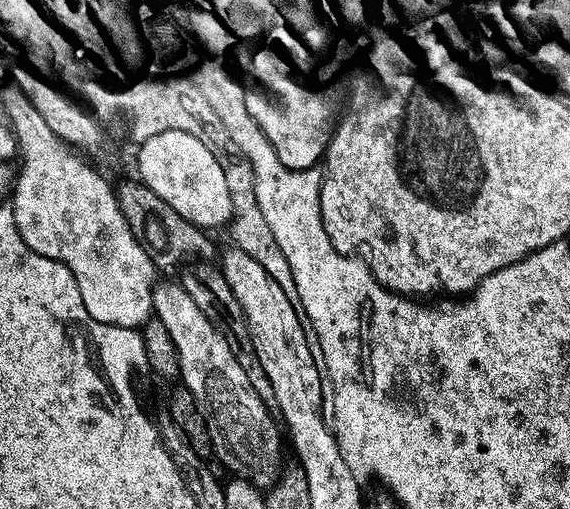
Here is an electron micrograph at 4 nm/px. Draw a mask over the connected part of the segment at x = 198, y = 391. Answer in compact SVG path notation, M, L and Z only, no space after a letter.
M178 282L159 283L155 287L153 315L164 322L168 334L172 334L172 342L176 342L182 371L180 380L192 392L207 423L214 448L213 459L219 460L235 477L261 490L269 490L278 481L284 467L284 436L279 421L270 415L264 402L260 402L256 390L252 390L252 382L248 382L244 370L240 370L240 362L232 358L226 335L205 316Z

